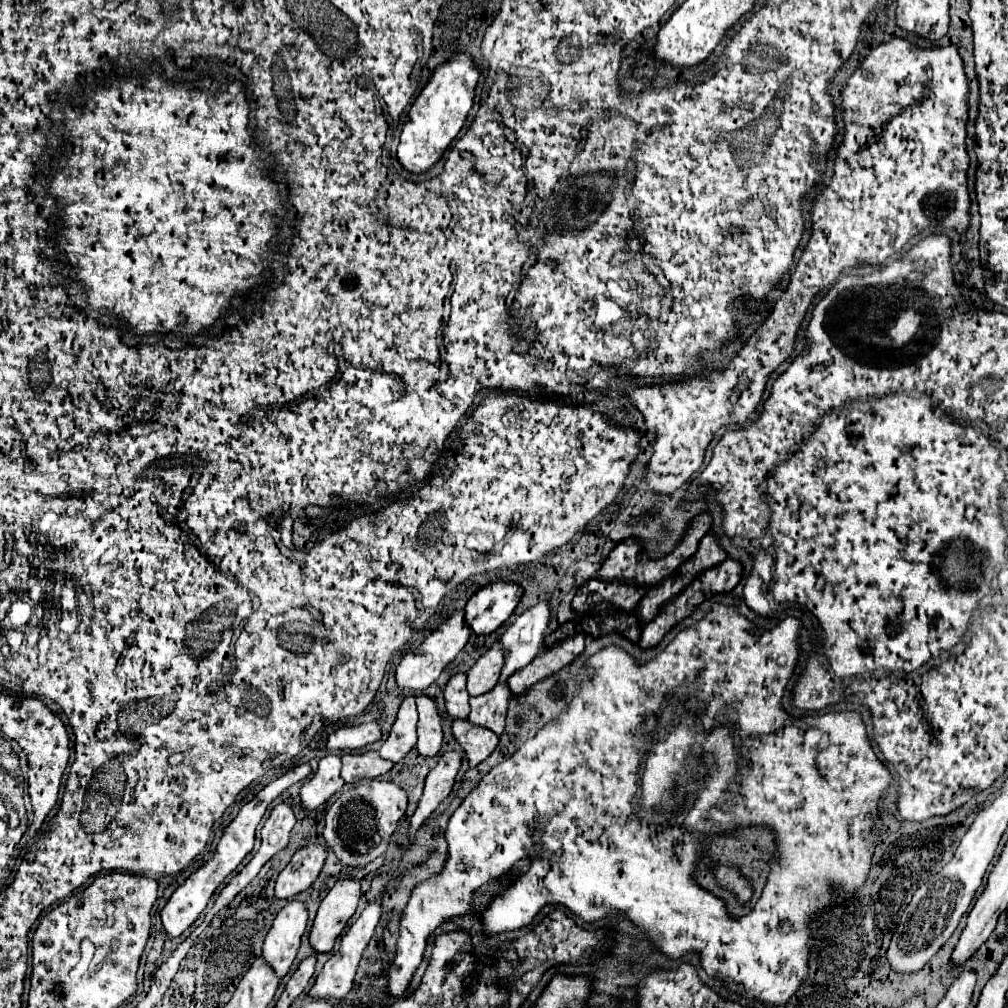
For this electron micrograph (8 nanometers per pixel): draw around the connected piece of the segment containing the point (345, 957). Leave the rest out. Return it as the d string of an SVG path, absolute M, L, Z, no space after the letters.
M378 896L372 904L368 904L366 908L364 908L364 912L360 914L360 918L350 926L350 930L342 936L342 940L340 940L340 950L324 964L324 968L320 970L320 974L316 976L316 982L314 982L314 986L310 988L310 996L312 998L344 998L348 992L350 992L350 988L352 988L352 982L354 982L354 974L356 974L356 968L358 968L358 962L360 962L360 956L362 956L362 952L364 952L364 948L368 946L368 942L370 942L370 938L372 938L372 934L374 934L374 928L376 928L376 924L378 924L378 920L380 920L380 906L382 906L382 896Z

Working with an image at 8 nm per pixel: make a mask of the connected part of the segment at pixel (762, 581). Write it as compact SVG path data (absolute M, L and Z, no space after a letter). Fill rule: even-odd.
M756 574L748 576L746 578L746 584L744 584L744 602L746 606L760 614L760 616L770 616L770 604L768 604L768 598L766 598L766 592L768 592L768 582L770 578L760 578Z

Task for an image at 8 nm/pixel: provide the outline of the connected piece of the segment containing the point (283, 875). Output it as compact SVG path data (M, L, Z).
M320 844L300 848L292 856L288 866L280 872L276 880L276 896L290 900L308 886L312 886L324 862L326 862L326 850Z

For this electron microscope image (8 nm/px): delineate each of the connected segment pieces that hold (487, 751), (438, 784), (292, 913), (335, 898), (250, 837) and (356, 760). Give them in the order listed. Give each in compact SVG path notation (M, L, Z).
M454 720L452 732L460 746L464 748L464 752L468 754L472 768L486 760L498 744L498 736L494 732L490 732L488 728L478 728L468 720Z
M444 752L438 760L438 764L430 770L426 776L426 786L424 786L424 796L410 818L410 836L416 834L416 830L422 826L422 822L436 810L436 806L450 794L454 786L454 778L460 770L460 754L458 752Z
M290 900L274 918L272 928L264 940L262 956L272 964L278 978L284 978L300 948L300 938L308 924L306 904Z
M344 878L334 884L334 888L322 900L312 924L310 944L314 952L330 952L334 948L336 938L356 912L358 900L360 900L358 880Z
M300 764L300 766L296 766L294 770L286 772L282 778L278 778L278 780L270 782L268 786L264 786L248 804L244 804L244 806L240 808L238 816L226 826L220 842L218 842L218 846L216 846L214 856L212 856L200 870L196 870L182 886L178 886L176 892L170 896L168 904L162 908L160 917L164 928L166 928L166 932L168 932L168 936L180 936L186 928L190 928L190 926L194 924L194 920L196 920L196 918L202 914L202 910L206 908L206 904L208 904L210 896L214 894L214 890L222 884L222 880L224 880L228 874L232 874L232 872L238 868L238 864L240 864L240 862L246 858L246 854L254 848L254 830L256 830L258 822L262 820L268 804L270 804L276 796L280 796L286 788L290 788L292 784L296 784L296 782L300 782L300 780L306 780L308 774L310 774L310 766L308 766L308 764Z
M378 752L344 754L342 756L342 778L348 784L356 784L364 778L376 778L390 772L394 762L380 758Z

